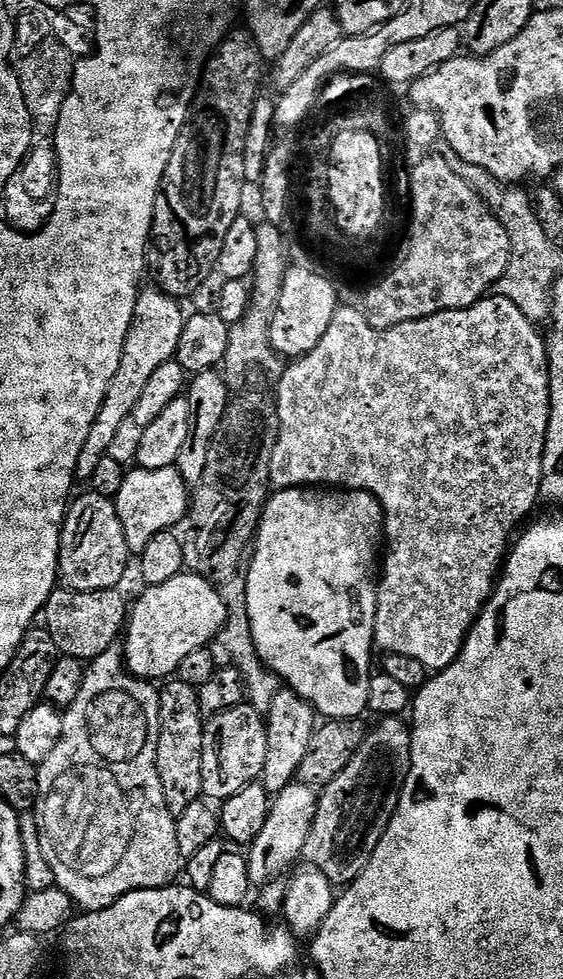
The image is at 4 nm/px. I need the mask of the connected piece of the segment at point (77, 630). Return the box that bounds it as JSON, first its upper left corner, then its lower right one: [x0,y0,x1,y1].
[43,590,130,662]

